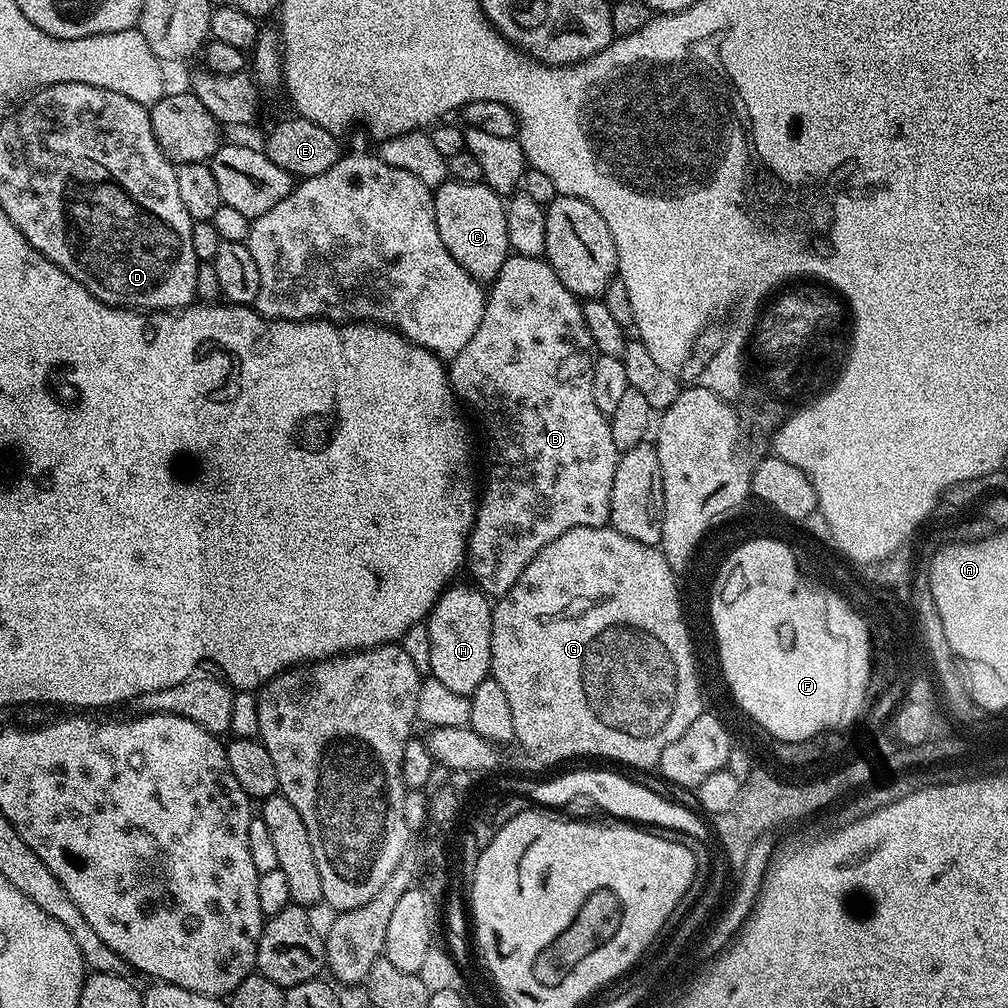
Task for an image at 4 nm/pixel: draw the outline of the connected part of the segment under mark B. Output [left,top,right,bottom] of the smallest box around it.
[447,254,620,598]

